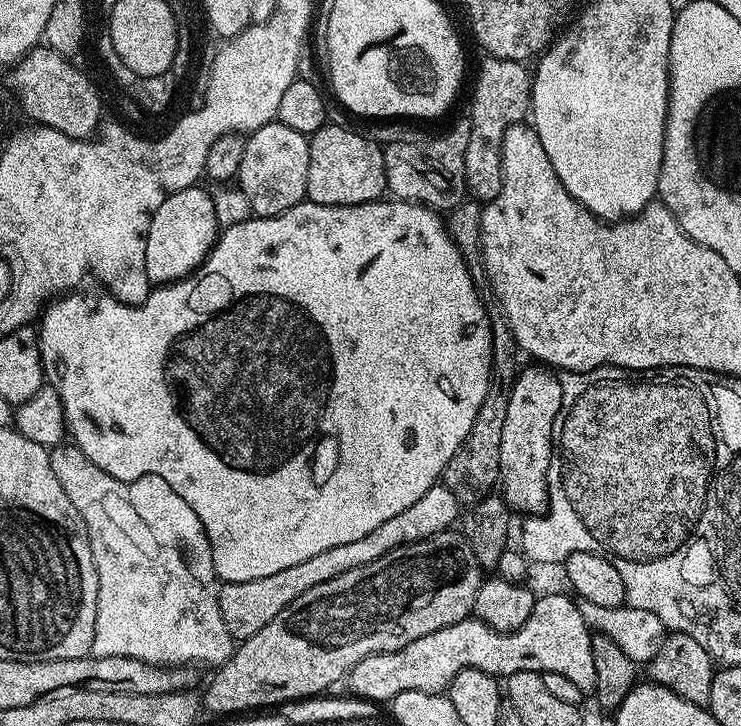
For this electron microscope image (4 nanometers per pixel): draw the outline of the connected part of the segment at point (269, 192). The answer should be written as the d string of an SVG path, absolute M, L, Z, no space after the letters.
M273 122L245 139L238 188L249 199L256 216L277 216L295 204L305 203L306 170L310 170L308 137L298 130L290 130L290 126Z

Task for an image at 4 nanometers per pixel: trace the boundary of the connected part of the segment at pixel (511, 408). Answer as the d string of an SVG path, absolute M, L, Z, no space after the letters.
M547 366L532 367L536 368L519 369L508 394L506 422L502 425L498 488L516 514L540 514L548 507L548 471L554 455L554 425L561 419L564 408L561 377Z

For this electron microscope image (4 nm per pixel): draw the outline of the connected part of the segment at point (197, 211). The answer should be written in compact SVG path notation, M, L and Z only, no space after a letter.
M193 186L186 190L178 190L154 210L150 230L146 234L146 274L153 285L172 284L175 280L183 280L199 269L200 265L212 252L218 239L218 225L215 216L213 195L203 192L200 186Z

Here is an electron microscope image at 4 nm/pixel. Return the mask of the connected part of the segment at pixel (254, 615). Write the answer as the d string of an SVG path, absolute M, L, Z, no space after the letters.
M437 482L414 506L407 510L402 510L402 514L394 514L382 526L377 526L375 530L370 530L370 534L358 538L358 542L346 542L346 546L333 546L322 554L310 558L310 562L298 562L298 566L290 566L290 570L282 570L279 574L270 574L270 578L254 578L254 582L230 582L221 583L218 591L220 594L220 609L222 618L230 630L230 634L237 640L245 640L266 622L273 620L294 598L302 598L306 590L314 590L314 586L322 586L322 582L330 582L330 578L338 578L338 574L346 574L346 570L358 570L358 566L366 566L366 562L374 562L390 550L394 550L403 544L418 542L422 538L430 538L439 532L447 532L453 527L452 524L461 519L462 502L457 496L444 487L443 483Z

